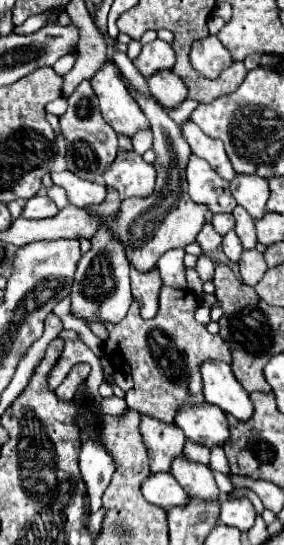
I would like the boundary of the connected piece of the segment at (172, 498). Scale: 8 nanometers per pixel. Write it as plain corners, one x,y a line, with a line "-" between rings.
167,472
151,474
143,482
141,490
143,490
143,496
145,496
147,502
157,504
157,506
161,506
165,510
175,508
175,506
183,506
185,502
189,502
189,496
185,496
185,490

